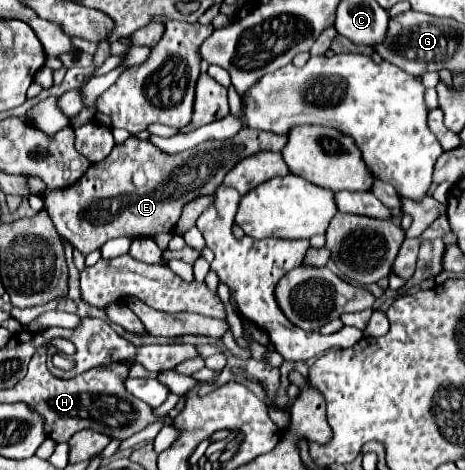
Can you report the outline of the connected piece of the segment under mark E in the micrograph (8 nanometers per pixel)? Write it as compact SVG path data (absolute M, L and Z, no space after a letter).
M243 128L231 140L205 142L181 154L165 154L147 140L129 136L113 152L89 170L75 184L59 190L45 190L43 202L57 232L77 250L89 254L107 240L119 236L147 238L161 232L173 232L185 204L199 196L213 194L229 168L257 152L283 152L287 136Z

